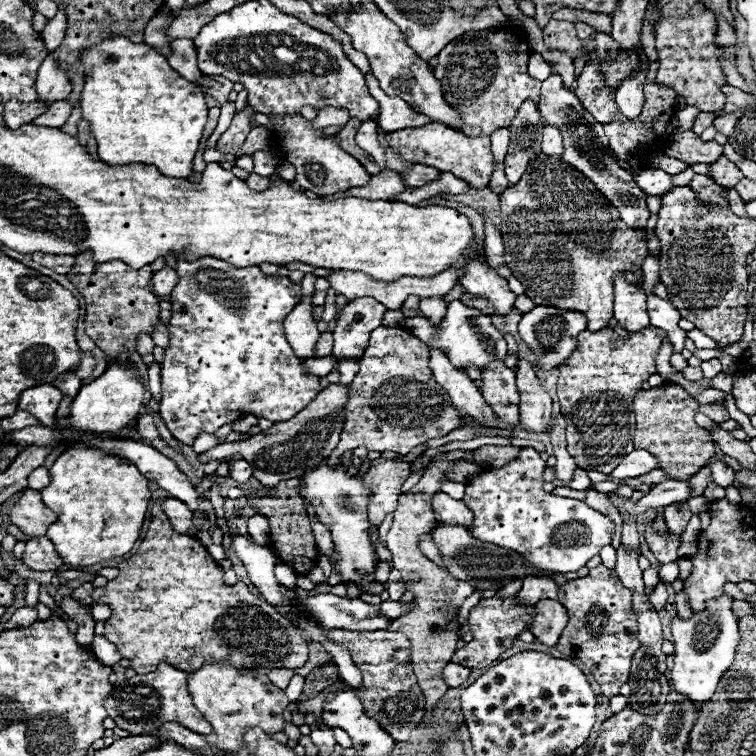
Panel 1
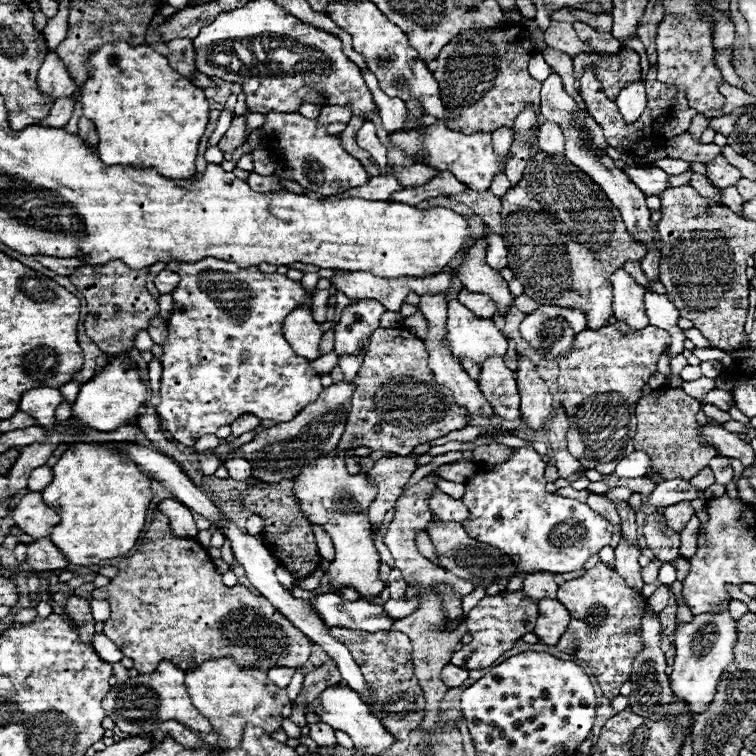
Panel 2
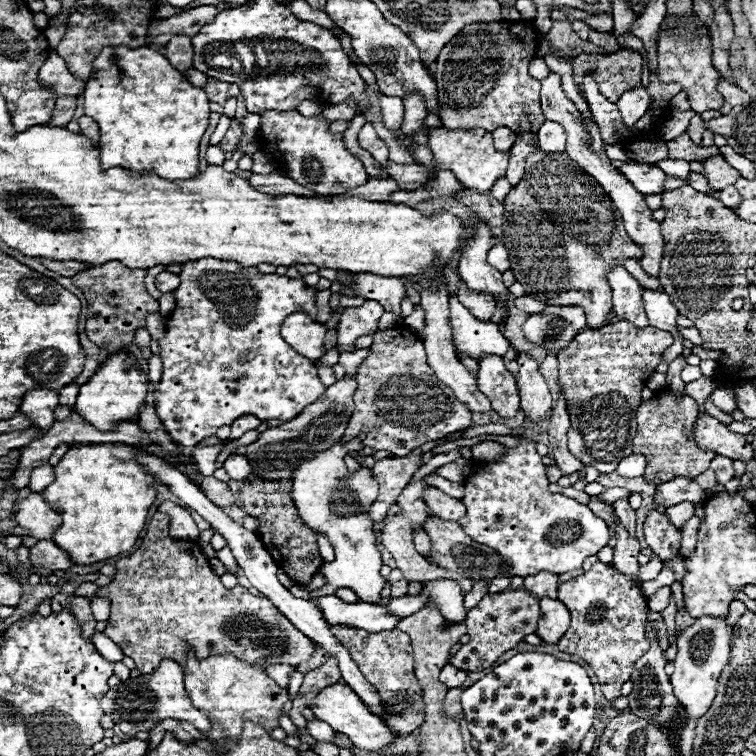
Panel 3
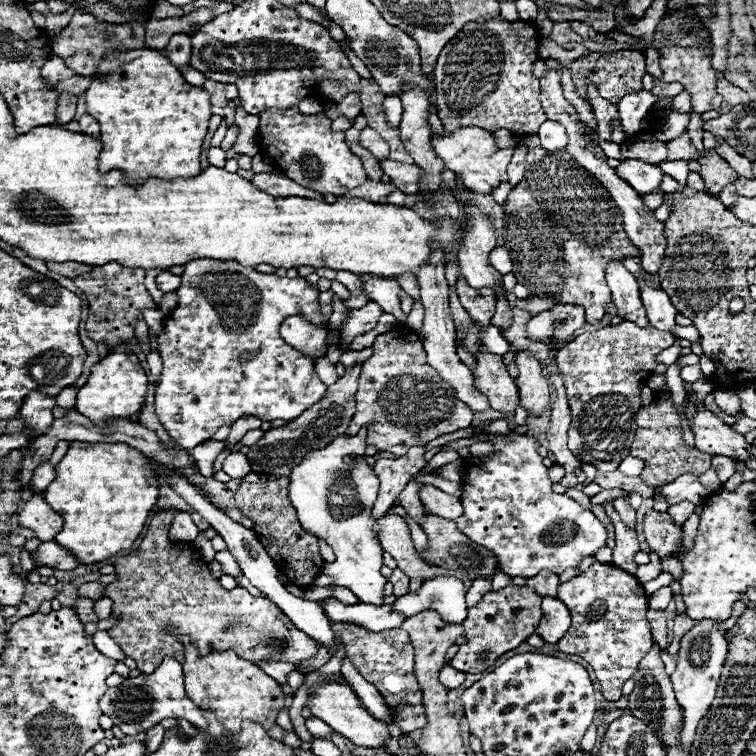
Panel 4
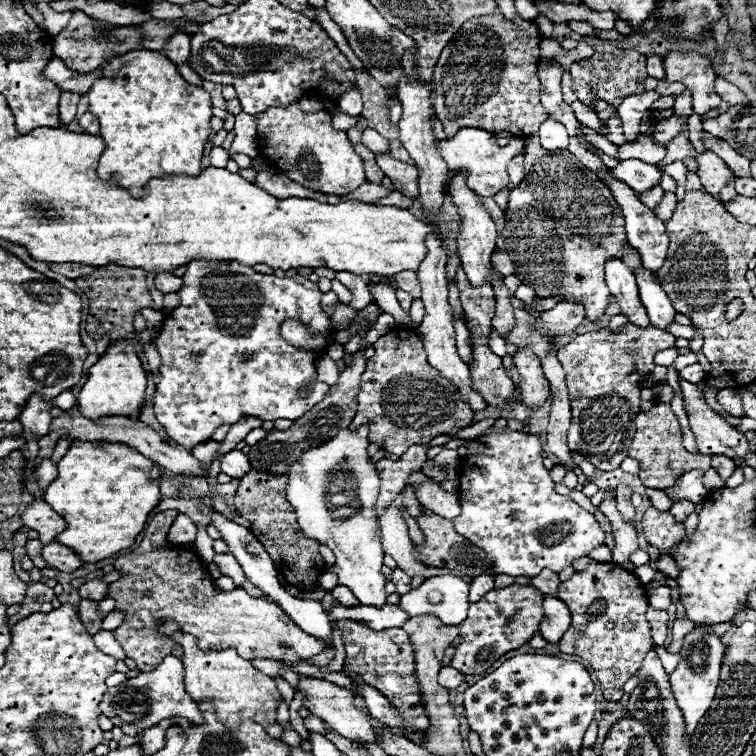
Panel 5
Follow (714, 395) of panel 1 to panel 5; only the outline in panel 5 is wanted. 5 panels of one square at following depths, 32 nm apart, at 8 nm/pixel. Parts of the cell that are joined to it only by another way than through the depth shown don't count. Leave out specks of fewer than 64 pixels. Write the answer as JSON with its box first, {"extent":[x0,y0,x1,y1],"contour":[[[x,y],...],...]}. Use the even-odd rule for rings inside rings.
{"extent":[716,388,744,418],"contour":[[[726,388],[726,390],[720,390],[716,394],[716,400],[718,404],[730,414],[730,416],[736,416],[736,418],[742,418],[744,416],[744,410],[742,410],[742,400],[740,400],[740,394],[732,388]]]}

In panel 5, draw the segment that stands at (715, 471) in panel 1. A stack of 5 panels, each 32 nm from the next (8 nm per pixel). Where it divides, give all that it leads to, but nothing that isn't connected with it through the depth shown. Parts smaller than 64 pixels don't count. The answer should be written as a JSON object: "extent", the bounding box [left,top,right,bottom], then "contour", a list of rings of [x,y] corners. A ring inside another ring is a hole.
{"extent":[712,456,736,480],"contour":[[[712,456],[712,468],[720,474],[722,480],[728,480],[728,478],[734,474],[736,464],[734,464],[734,460],[728,458],[728,456]]]}

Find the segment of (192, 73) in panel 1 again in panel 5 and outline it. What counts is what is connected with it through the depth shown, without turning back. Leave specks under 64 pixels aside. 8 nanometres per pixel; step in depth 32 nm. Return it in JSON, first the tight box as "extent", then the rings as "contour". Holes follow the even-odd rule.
{"extent":[164,32,190,64],"contour":[[[176,32],[170,36],[168,44],[164,46],[164,54],[174,64],[186,64],[190,56],[190,36],[186,32]]]}

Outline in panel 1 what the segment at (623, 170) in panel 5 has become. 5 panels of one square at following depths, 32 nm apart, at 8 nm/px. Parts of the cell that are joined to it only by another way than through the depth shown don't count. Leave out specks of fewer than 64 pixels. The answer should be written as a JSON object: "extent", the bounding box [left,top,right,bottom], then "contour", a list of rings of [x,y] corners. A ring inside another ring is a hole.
{"extent":[634,170,674,196],"contour":[[[640,170],[640,174],[636,174],[634,180],[648,196],[664,196],[664,192],[674,188],[672,176],[662,170]]]}

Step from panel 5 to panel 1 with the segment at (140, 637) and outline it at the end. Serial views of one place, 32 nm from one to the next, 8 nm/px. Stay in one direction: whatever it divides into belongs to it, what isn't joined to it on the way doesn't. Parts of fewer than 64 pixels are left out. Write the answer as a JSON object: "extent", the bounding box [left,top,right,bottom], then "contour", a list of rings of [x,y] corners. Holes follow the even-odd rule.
{"extent":[94,498,308,674],"contour":[[[158,498],[152,506],[152,520],[134,556],[118,564],[118,578],[110,580],[104,588],[96,588],[94,602],[104,602],[112,608],[112,616],[106,620],[104,636],[116,646],[122,658],[132,662],[136,674],[148,674],[158,664],[166,662],[188,674],[204,664],[230,662],[238,672],[268,674],[276,668],[296,670],[308,660],[308,640],[284,614],[276,612],[272,604],[248,592],[244,582],[234,586],[224,584],[222,570],[202,546],[196,536],[180,534],[172,528],[168,516],[162,512],[166,498]]]}

